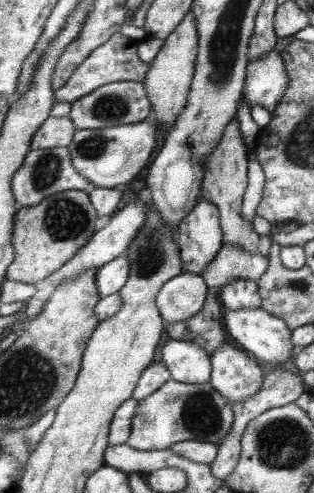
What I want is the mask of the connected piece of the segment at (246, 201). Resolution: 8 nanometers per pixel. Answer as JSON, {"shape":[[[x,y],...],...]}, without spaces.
{"shape":[[[254,151],[248,156],[248,185],[242,198],[243,217],[249,222],[257,215],[257,207],[262,199],[265,187],[265,175],[257,161]]]}

